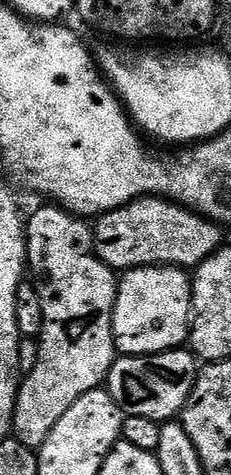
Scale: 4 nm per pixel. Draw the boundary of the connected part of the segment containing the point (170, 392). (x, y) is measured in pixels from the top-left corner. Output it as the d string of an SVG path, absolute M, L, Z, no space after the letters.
M182 347L144 357L122 355L110 369L108 392L122 408L123 414L131 417L151 417L153 421L166 423L169 417L177 418L181 414L199 372L200 365L193 352Z

